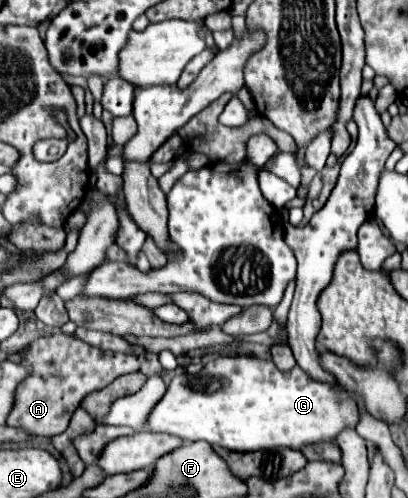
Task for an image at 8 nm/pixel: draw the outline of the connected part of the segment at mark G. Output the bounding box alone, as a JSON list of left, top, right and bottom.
[144,356,356,452]

